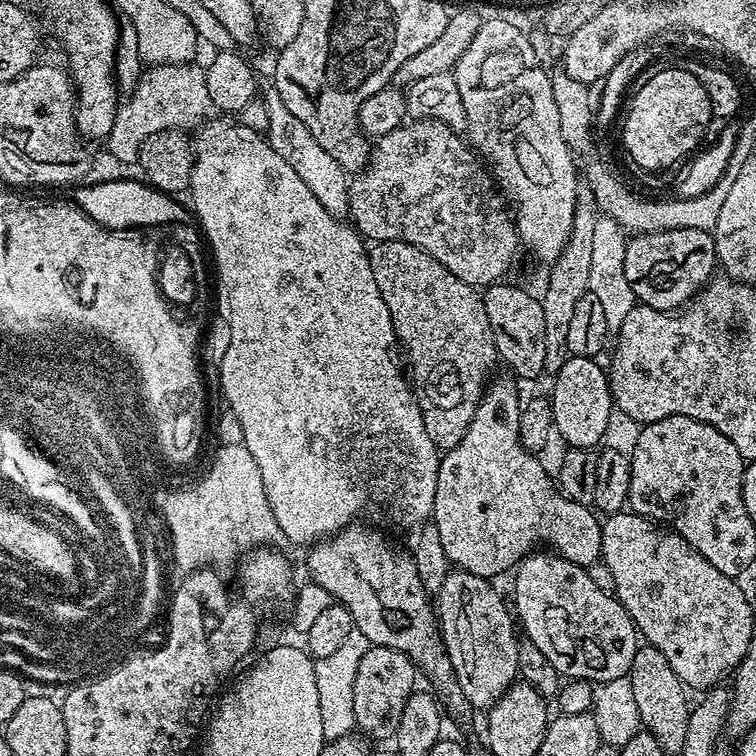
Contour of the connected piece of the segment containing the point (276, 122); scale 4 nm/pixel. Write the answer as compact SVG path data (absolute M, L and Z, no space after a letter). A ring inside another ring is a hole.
M275 94L263 101L268 112L268 126L266 139L276 154L285 158L286 162L293 167L298 178L310 187L314 198L335 216L344 218L349 215L349 183L350 178L340 163L332 154L325 150L320 142L314 138L313 132L304 122L299 121L294 114L287 109L282 98Z

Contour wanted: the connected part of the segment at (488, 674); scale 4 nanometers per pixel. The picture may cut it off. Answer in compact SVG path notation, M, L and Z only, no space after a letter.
M456 566L448 571L434 596L436 619L440 621L440 634L450 654L458 686L462 686L469 705L481 710L491 708L507 688L517 683L519 673L518 628L509 605L508 608L504 605L492 583L491 579Z

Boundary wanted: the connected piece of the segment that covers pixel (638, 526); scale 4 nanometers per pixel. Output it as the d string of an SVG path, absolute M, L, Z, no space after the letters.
M631 510L611 513L600 525L604 543L600 560L614 574L615 597L636 625L637 633L666 656L670 669L682 684L692 690L713 688L723 681L720 679L727 672L728 675L735 673L742 662L746 646L754 634L754 609L748 605L748 595L733 577L722 574L722 570L714 570L714 566L710 566L710 562L706 562L706 558L702 558L702 554L690 547L677 532L670 536L656 536L660 524L655 522L648 528L648 519Z

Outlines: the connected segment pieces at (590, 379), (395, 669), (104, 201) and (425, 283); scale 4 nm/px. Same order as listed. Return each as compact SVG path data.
M569 355L568 361L554 374L556 380L552 384L550 399L552 401L552 422L554 432L557 437L561 436L565 440L568 448L595 449L596 443L608 432L608 423L614 417L614 405L612 402L612 388L608 384L608 373L605 365L599 359L588 357L578 357Z
M369 647L354 678L356 728L369 737L391 737L400 727L402 710L406 710L406 702L412 697L412 693L417 691L416 676L418 680L418 669L406 654L393 648Z
M113 178L105 182L75 189L74 202L81 208L84 215L96 224L111 230L132 230L142 226L162 226L164 224L180 224L191 221L191 211L182 203L176 201L169 193L154 188L143 181L119 180Z
M406 242L373 243L368 257L374 282L382 290L382 302L390 310L399 347L412 363L410 383L424 415L426 434L438 449L458 446L493 375L492 367L498 364L483 295L462 278L454 278L442 262Z

